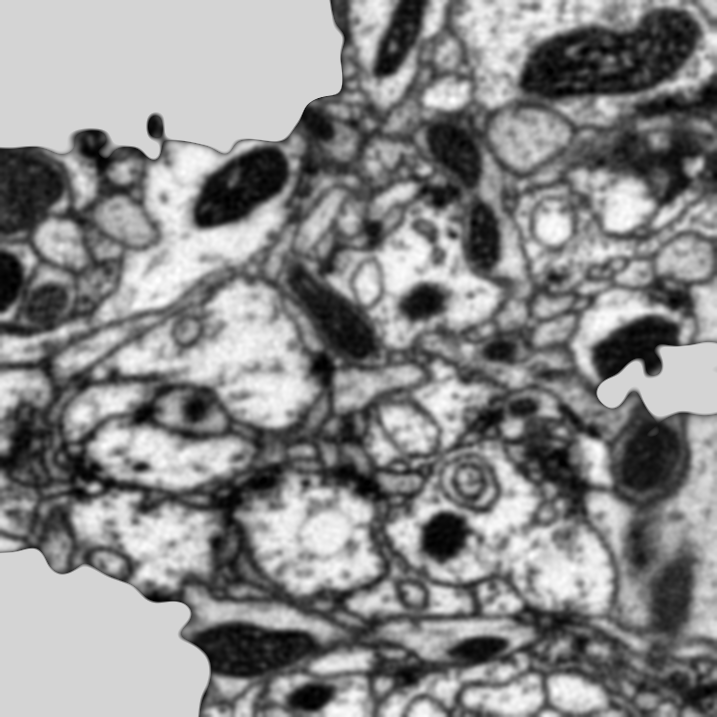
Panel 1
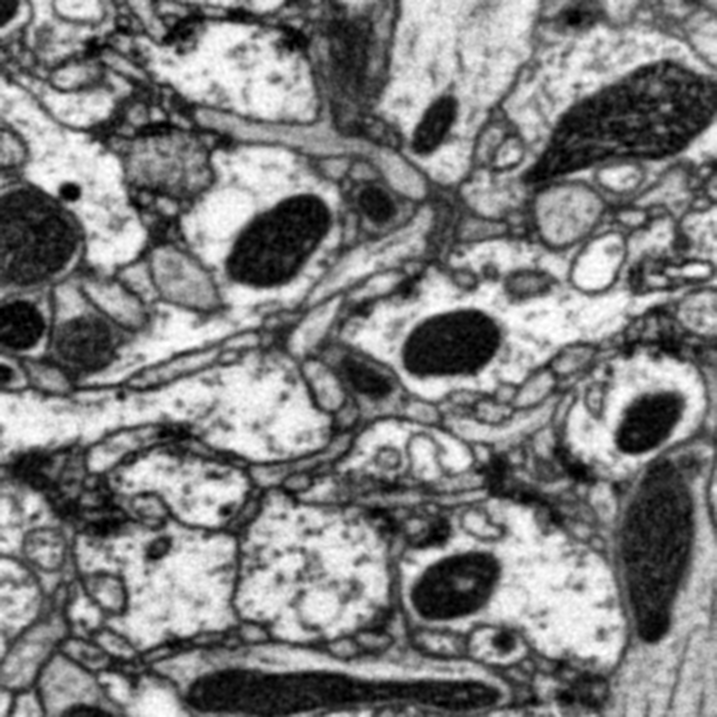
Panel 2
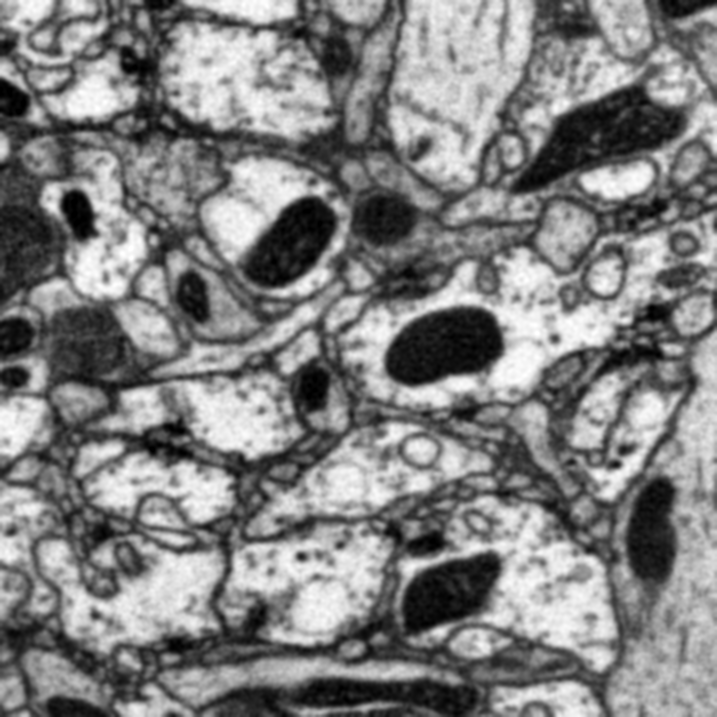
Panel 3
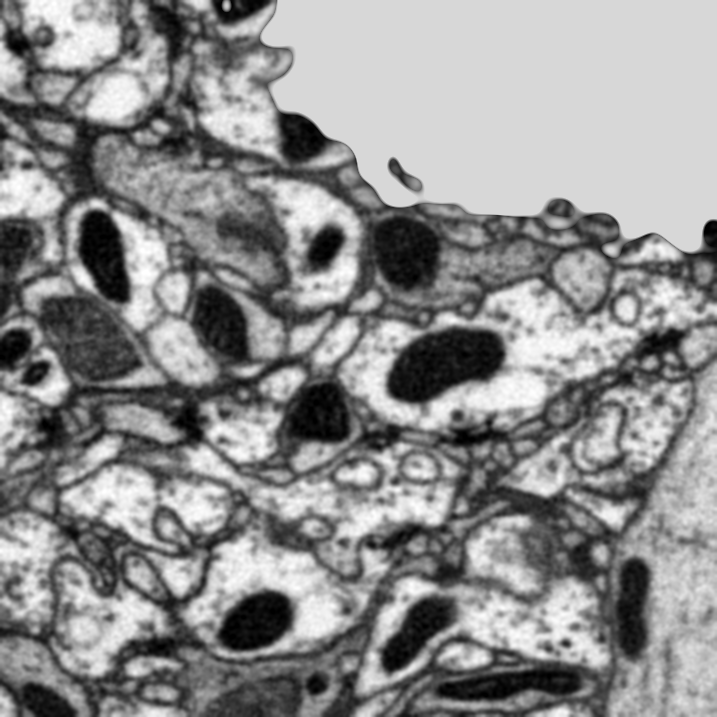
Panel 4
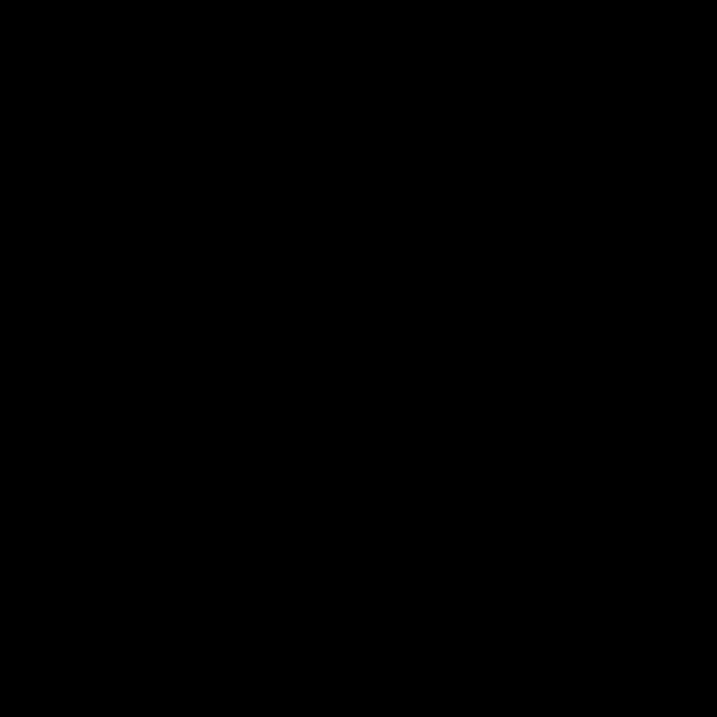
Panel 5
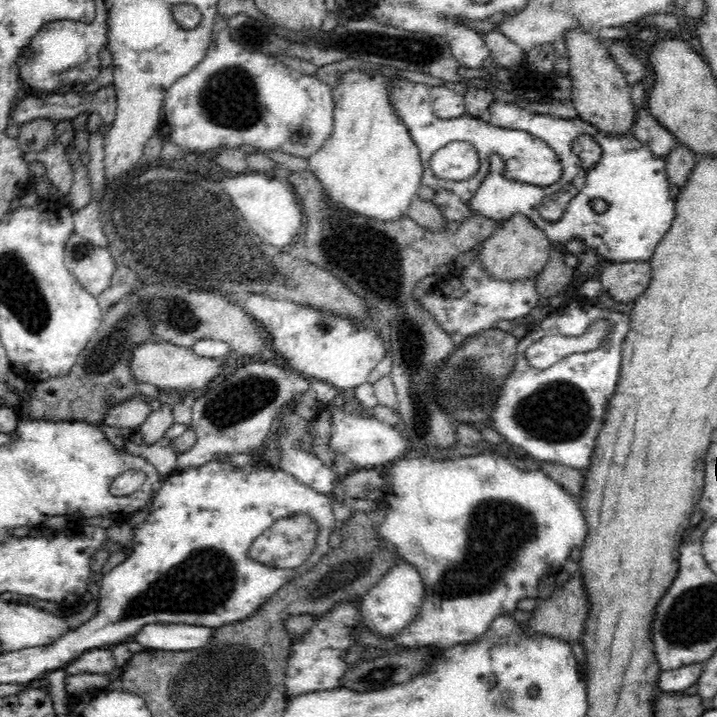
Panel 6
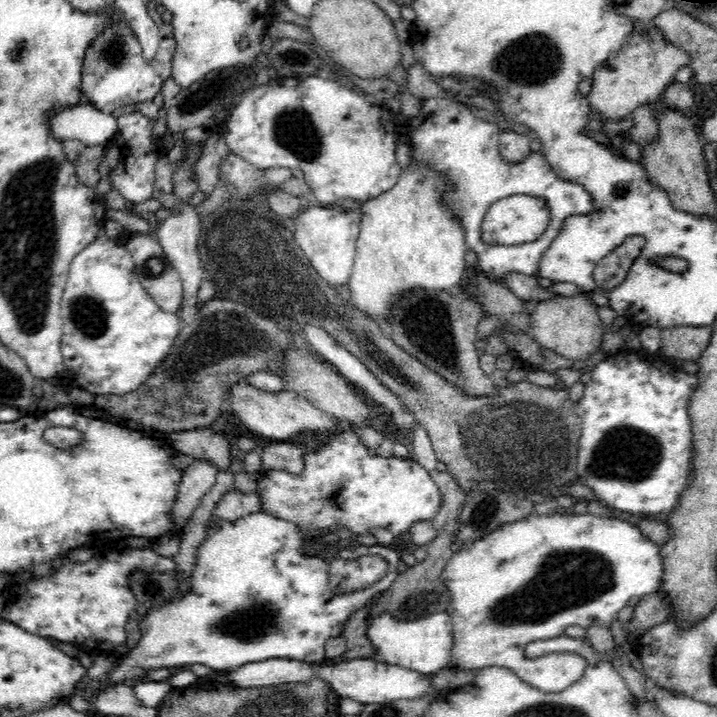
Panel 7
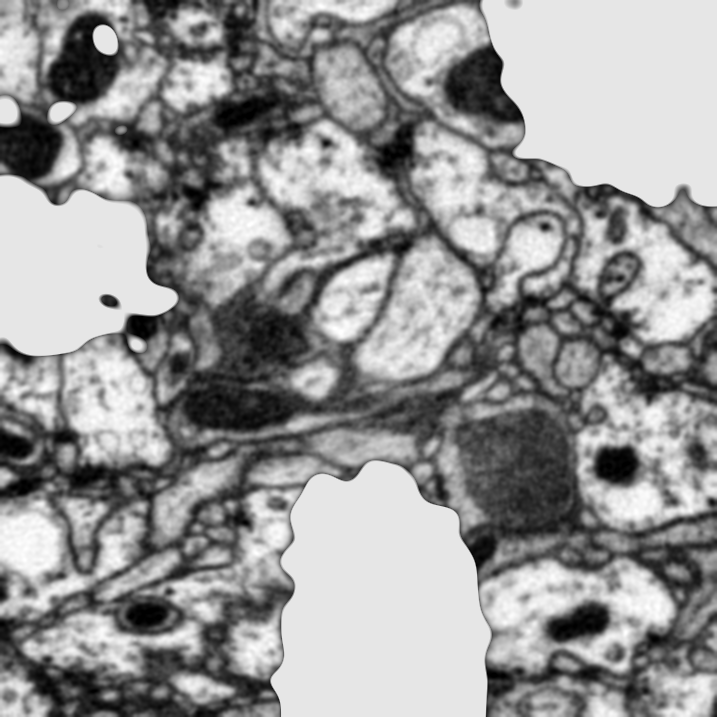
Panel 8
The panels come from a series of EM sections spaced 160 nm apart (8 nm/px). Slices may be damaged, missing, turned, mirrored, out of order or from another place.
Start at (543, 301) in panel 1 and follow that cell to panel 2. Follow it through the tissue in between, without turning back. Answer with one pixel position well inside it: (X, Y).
(572, 359)

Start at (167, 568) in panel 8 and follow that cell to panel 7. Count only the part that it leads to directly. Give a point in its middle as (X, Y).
(199, 478)

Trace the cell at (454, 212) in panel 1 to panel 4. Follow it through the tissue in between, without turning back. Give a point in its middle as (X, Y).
(461, 378)

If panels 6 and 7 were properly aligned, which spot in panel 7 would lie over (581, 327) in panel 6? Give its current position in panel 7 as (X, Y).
(638, 377)

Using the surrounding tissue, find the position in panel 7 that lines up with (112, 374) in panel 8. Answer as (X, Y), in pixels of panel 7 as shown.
(116, 319)

